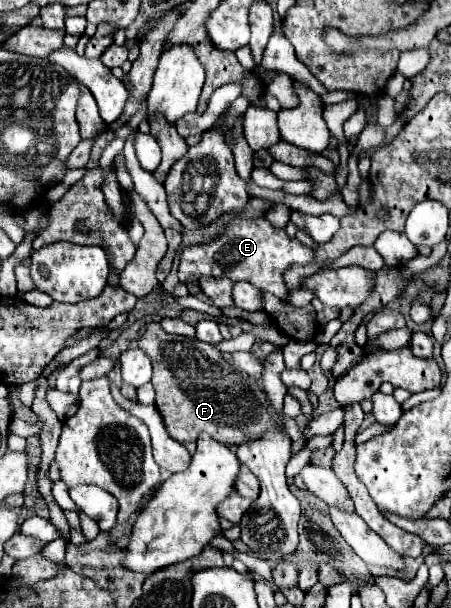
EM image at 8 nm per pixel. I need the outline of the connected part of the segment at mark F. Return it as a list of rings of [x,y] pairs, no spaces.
[[[154,326],[152,332],[148,328],[148,332],[140,336],[138,348],[152,360],[156,408],[164,418],[166,430],[174,440],[184,444],[190,454],[194,454],[196,440],[202,432],[222,444],[236,446],[244,444],[244,440],[254,440],[272,428],[266,392],[252,376],[224,360],[216,346],[196,338],[172,336],[164,332],[162,326]]]

